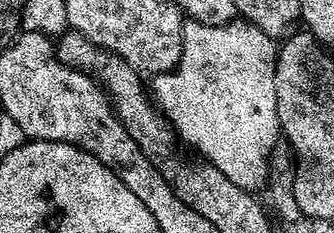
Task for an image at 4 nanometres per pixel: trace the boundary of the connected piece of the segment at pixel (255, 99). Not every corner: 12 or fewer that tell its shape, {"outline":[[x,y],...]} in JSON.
{"outline":[[184,25],[150,91],[177,138],[247,191],[281,130],[277,40]]}

